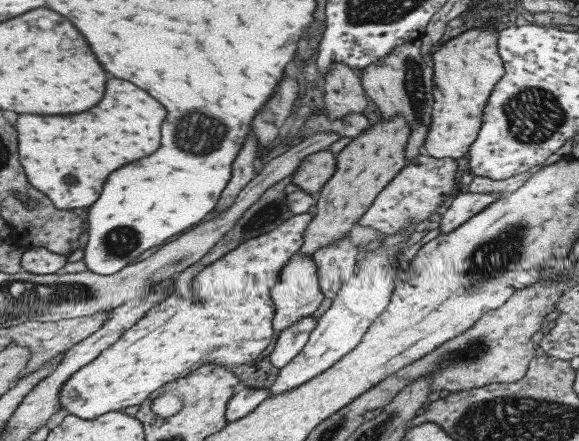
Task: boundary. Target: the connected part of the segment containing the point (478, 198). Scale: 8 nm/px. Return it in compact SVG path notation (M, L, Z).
M468 190L465 193L459 192L450 202L439 224L436 225L440 229L440 234L456 229L475 213L496 201L500 195L499 193L472 193Z

